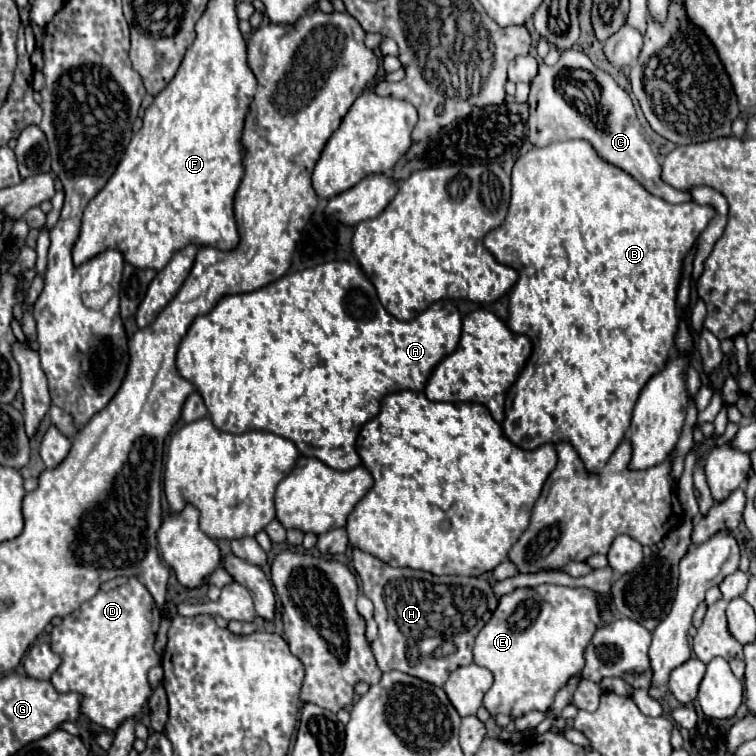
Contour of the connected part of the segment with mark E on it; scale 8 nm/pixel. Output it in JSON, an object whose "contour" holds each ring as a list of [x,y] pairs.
{"contour":[[[536,585],[518,587],[498,599],[498,607],[488,621],[488,627],[480,631],[474,645],[474,663],[494,673],[494,685],[484,695],[484,707],[490,715],[508,713],[520,717],[528,711],[548,711],[554,695],[568,683],[570,677],[578,675],[584,667],[584,649],[590,643],[600,623],[598,599],[592,589],[586,587],[562,587],[562,585]]]}

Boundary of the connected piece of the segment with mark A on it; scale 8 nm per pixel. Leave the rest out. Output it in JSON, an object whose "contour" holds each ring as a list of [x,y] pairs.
{"contour":[[[330,261],[330,263],[322,263],[316,267],[304,269],[304,271],[286,273],[284,277],[276,279],[274,283],[270,283],[262,289],[250,291],[250,293],[224,295],[214,305],[214,309],[210,313],[200,315],[192,321],[188,333],[184,335],[184,339],[180,343],[176,363],[178,363],[180,375],[184,379],[188,379],[196,387],[196,391],[204,397],[210,419],[220,431],[228,431],[228,433],[246,433],[246,431],[254,431],[254,429],[270,431],[270,433],[276,433],[280,437],[290,439],[300,449],[300,453],[304,457],[316,457],[332,469],[348,471],[348,469],[360,465],[360,455],[356,451],[356,437],[362,431],[364,423],[368,423],[372,417],[376,417],[380,413],[380,399],[388,391],[394,391],[394,389],[396,391],[404,391],[404,389],[424,391],[426,381],[432,375],[436,363],[440,363],[440,359],[444,359],[448,353],[456,351],[456,347],[460,343],[460,331],[462,331],[462,315],[452,299],[442,299],[442,301],[432,303],[426,311],[422,311],[412,321],[398,321],[382,307],[372,281],[366,277],[364,269],[356,261]]]}

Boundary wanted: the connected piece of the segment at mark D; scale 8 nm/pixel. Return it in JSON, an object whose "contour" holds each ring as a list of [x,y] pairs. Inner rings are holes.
{"contour":[[[136,577],[116,589],[98,591],[50,633],[52,651],[62,657],[62,665],[52,675],[54,689],[80,693],[82,713],[100,727],[116,731],[124,719],[142,711],[152,693],[148,671],[160,665],[160,655],[154,651],[160,621],[160,609]]]}

